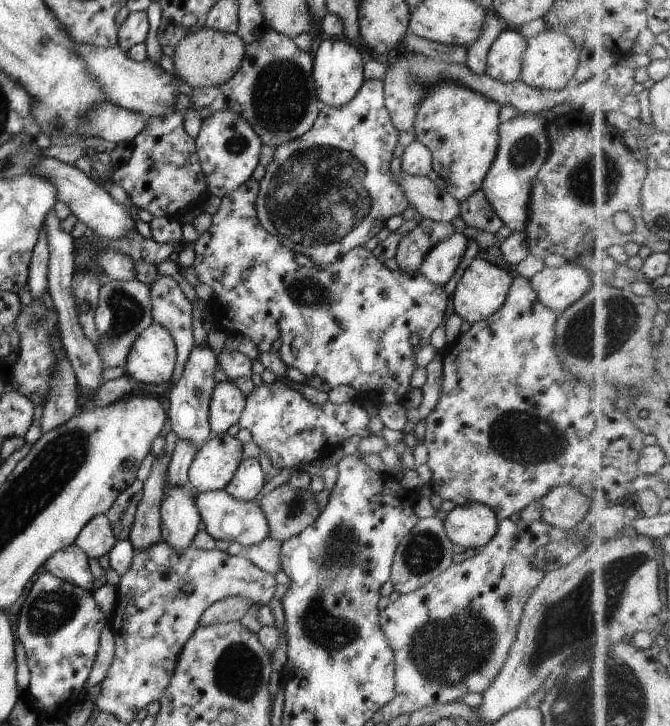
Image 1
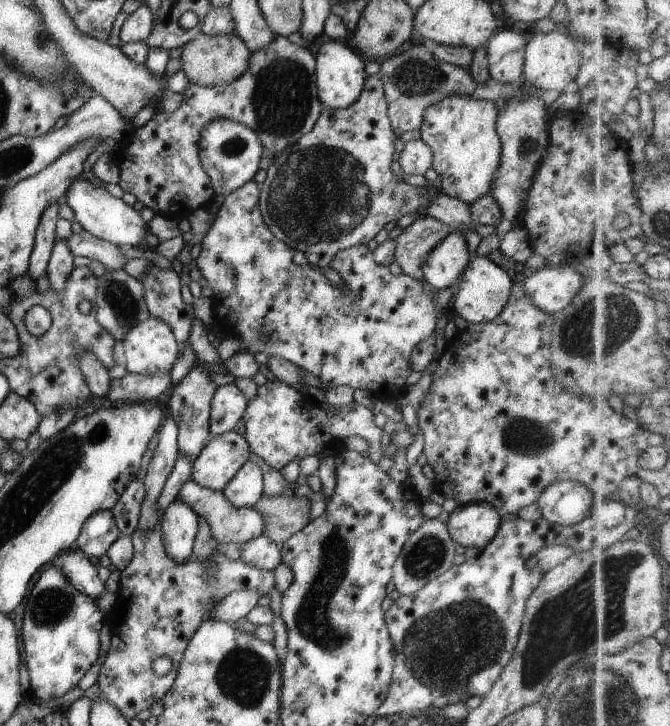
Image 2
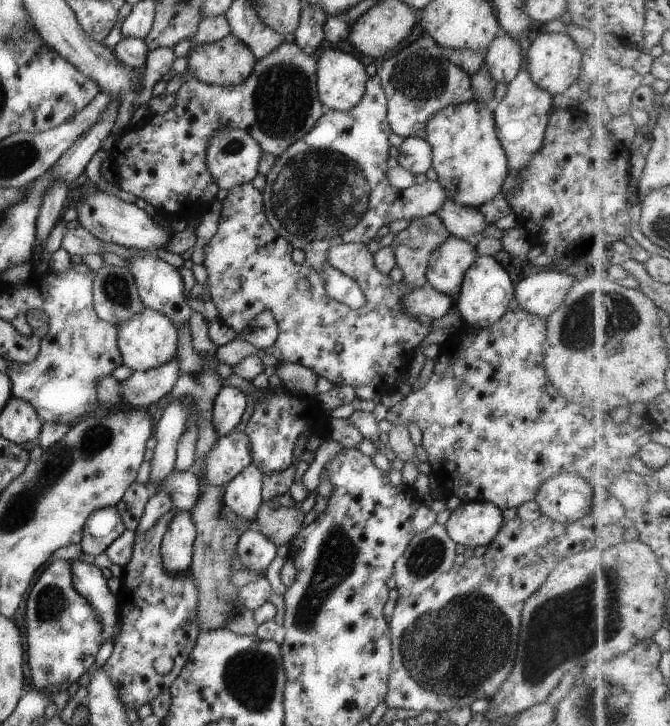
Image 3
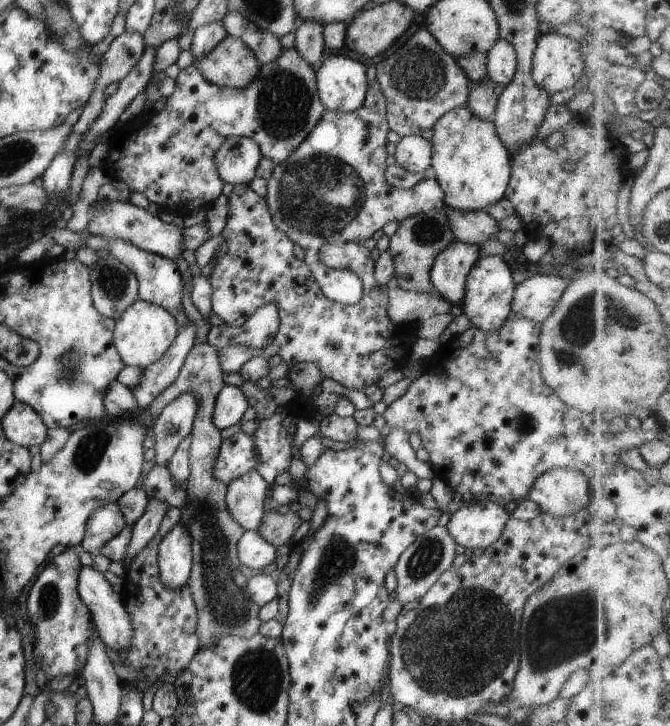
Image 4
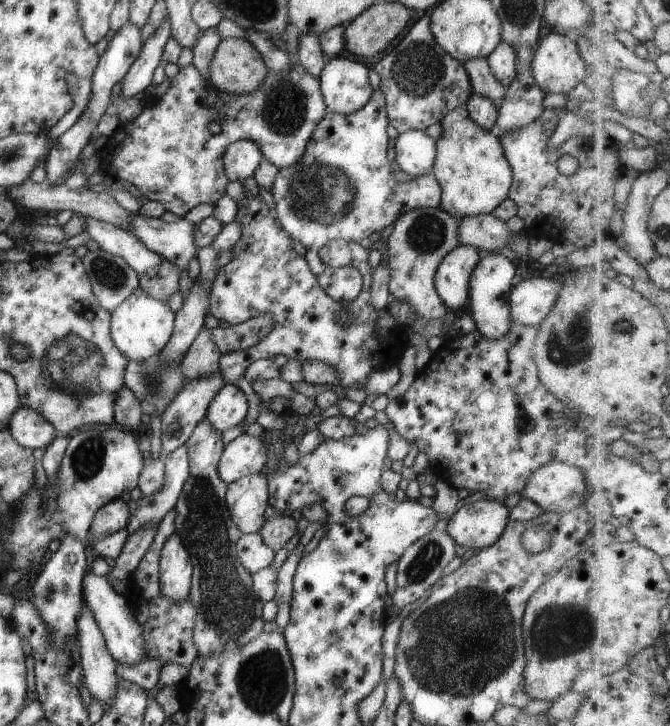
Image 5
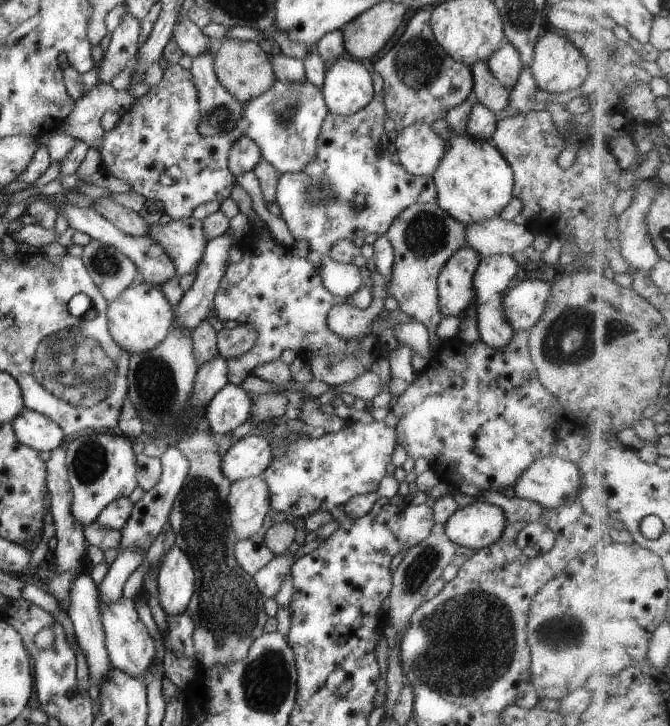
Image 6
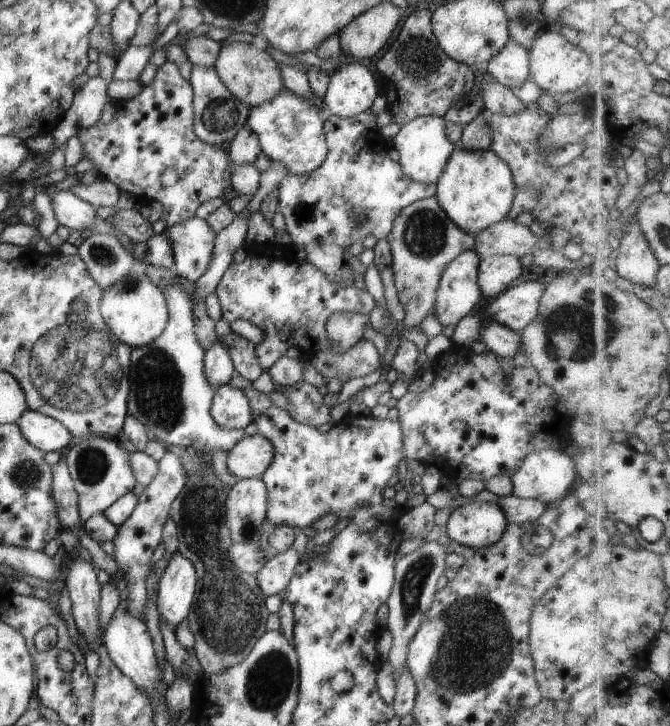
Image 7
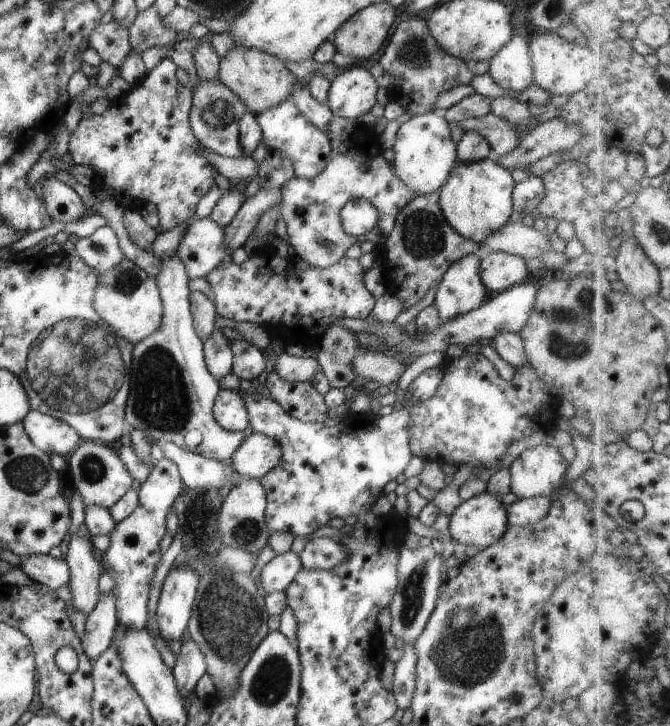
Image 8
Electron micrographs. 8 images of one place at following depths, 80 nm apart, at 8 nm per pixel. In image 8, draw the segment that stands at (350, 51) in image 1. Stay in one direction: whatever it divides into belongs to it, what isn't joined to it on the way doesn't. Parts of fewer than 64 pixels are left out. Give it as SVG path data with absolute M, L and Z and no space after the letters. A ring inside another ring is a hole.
M347 66L331 76L326 103L336 117L356 119L375 104L377 88L367 69Z

